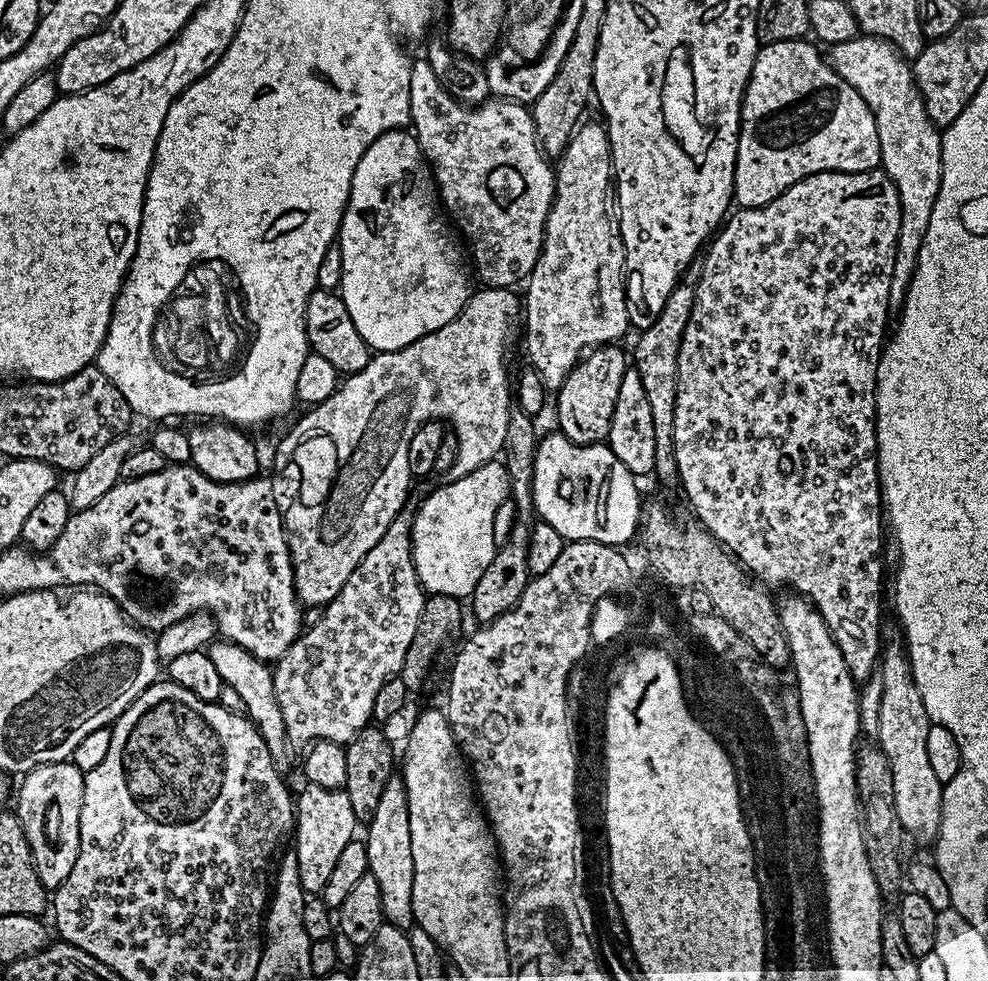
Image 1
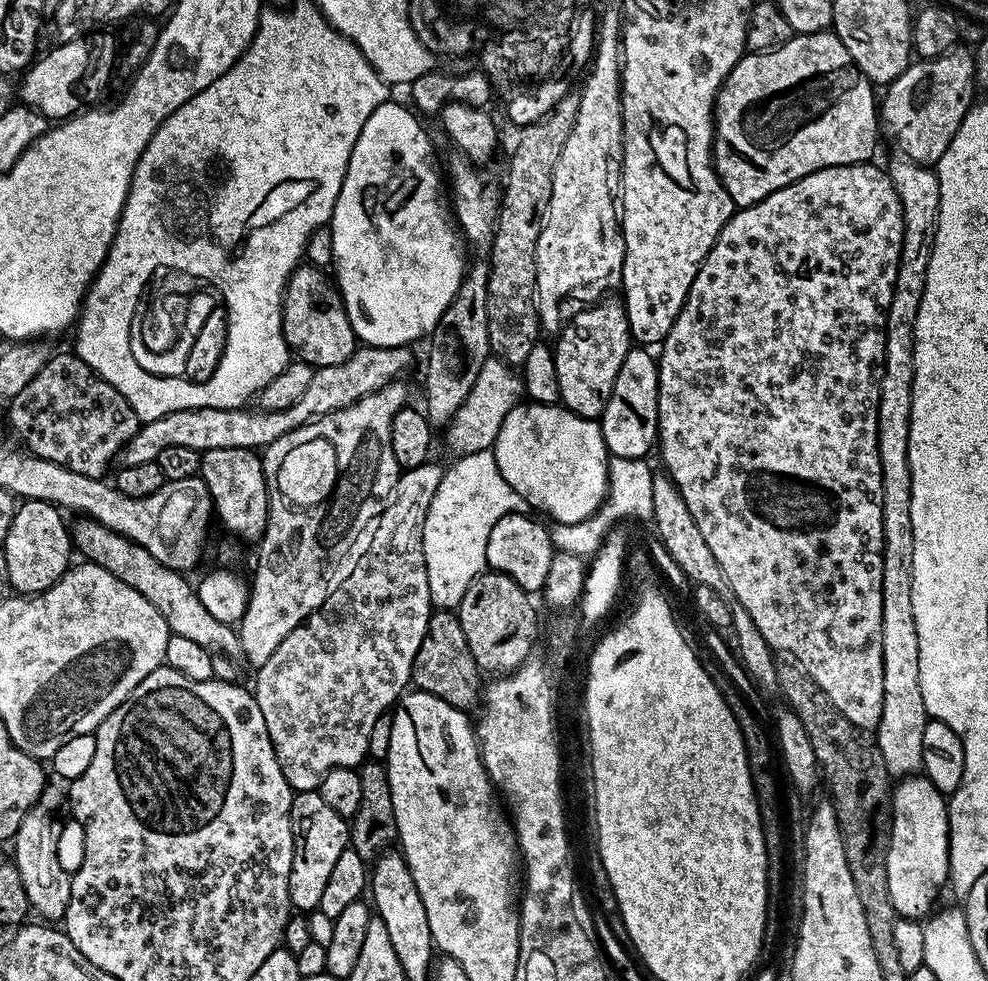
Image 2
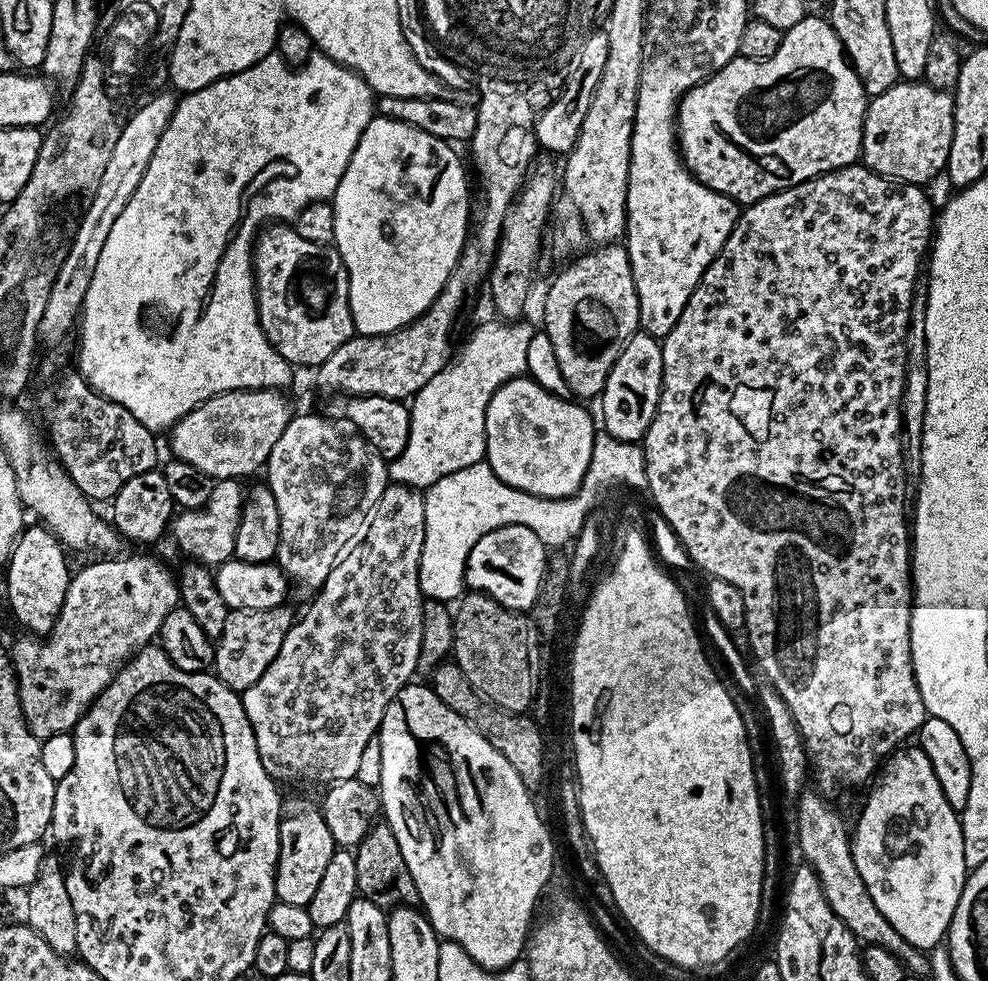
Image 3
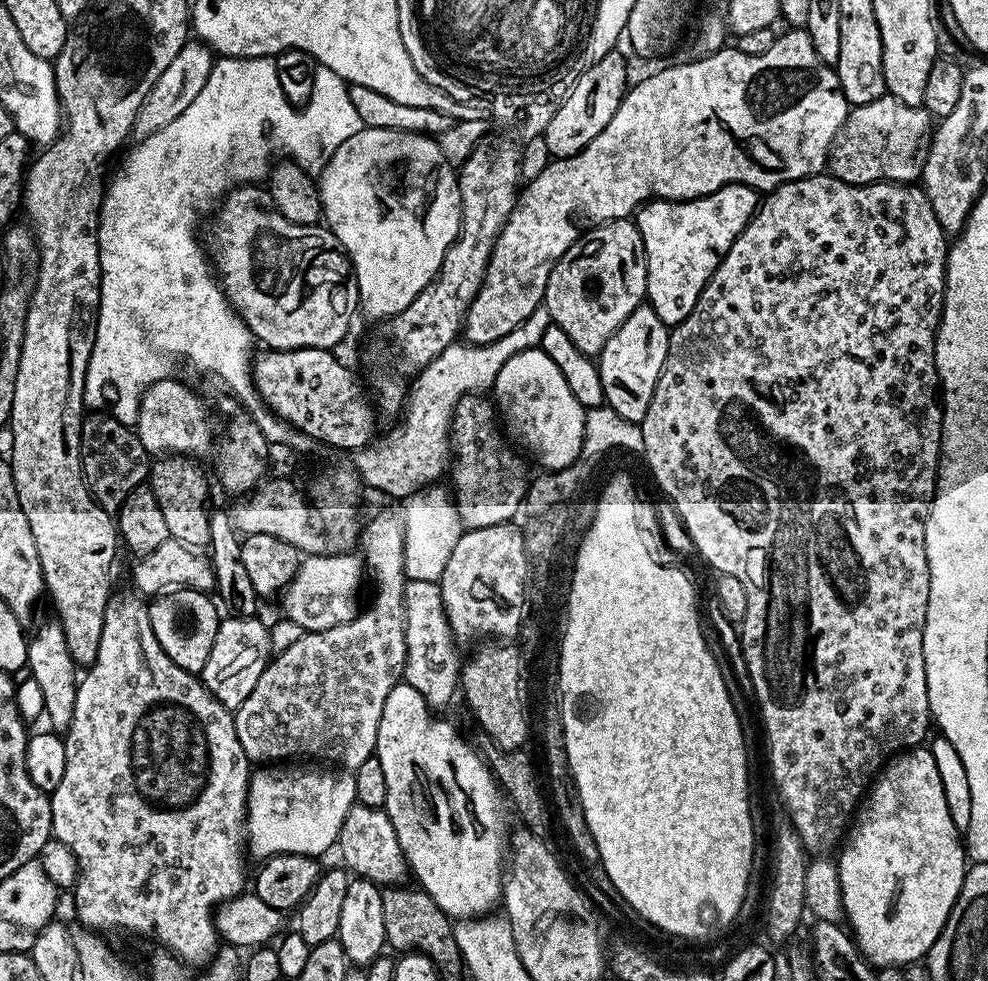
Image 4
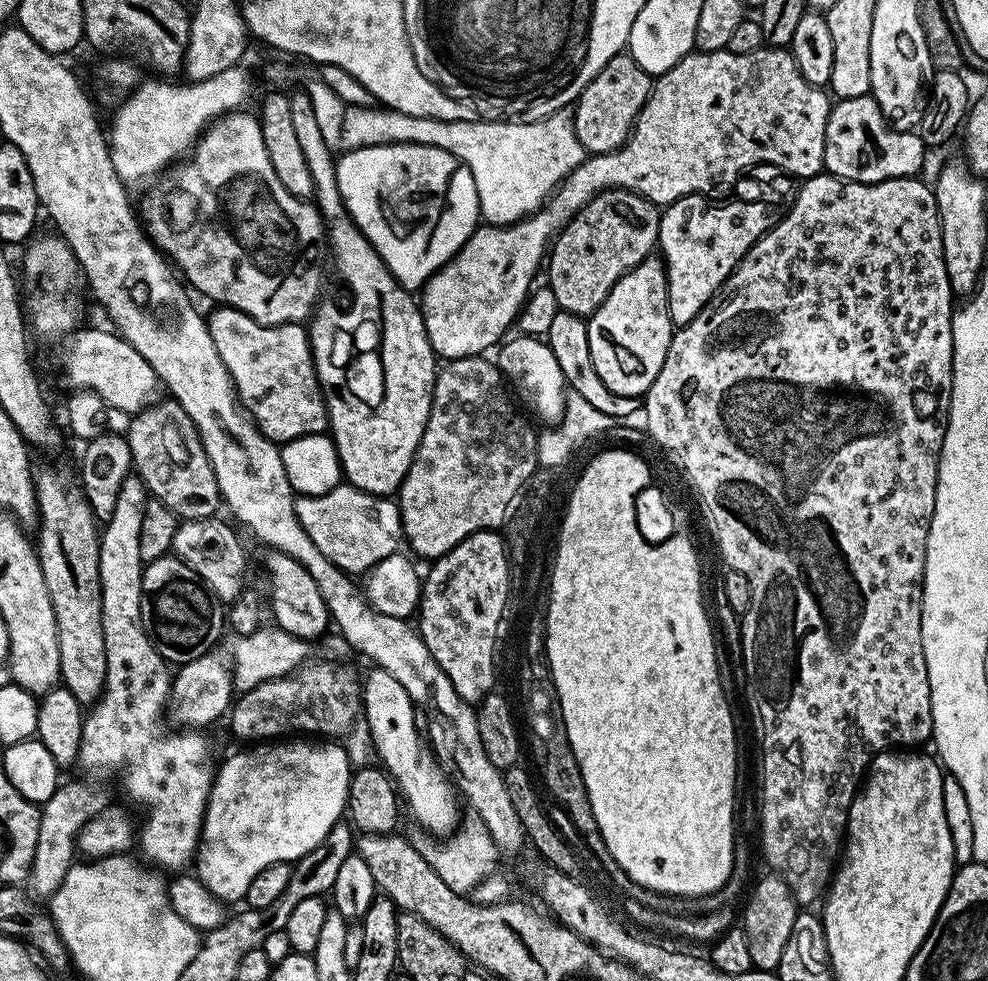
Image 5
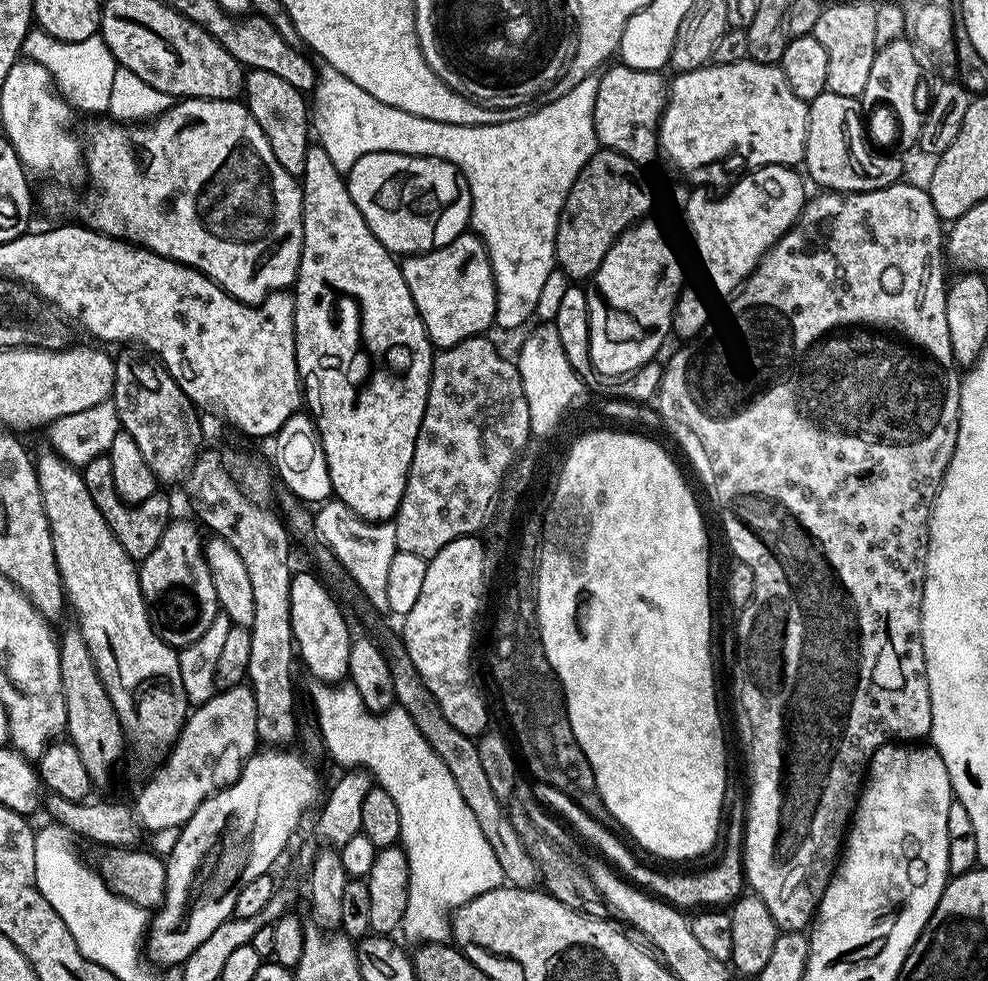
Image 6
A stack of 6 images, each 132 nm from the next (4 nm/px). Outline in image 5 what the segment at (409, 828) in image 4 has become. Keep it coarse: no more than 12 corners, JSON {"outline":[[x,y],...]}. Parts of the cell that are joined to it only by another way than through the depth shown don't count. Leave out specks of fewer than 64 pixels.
{"outline":[[373,667],[362,720],[407,815],[451,833],[461,801],[406,690]]}

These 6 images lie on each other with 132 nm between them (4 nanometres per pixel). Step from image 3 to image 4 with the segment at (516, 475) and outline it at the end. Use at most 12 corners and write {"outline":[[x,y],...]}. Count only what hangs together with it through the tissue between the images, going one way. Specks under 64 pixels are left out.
{"outline":[[543,348],[490,388],[541,469],[580,459],[586,408]]}

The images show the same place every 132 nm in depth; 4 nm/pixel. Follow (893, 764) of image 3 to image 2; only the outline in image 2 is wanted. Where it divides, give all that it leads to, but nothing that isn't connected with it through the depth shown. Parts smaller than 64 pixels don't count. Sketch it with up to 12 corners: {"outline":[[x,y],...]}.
{"outline":[[923,774],[890,792],[886,882],[900,918],[948,884],[948,805]]}

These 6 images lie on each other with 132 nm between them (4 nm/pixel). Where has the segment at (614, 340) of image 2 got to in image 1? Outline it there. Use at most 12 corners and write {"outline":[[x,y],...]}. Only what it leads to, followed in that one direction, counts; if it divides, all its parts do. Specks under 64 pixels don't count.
{"outline":[[597,346],[555,393],[559,435],[607,441],[622,374],[620,346]]}

